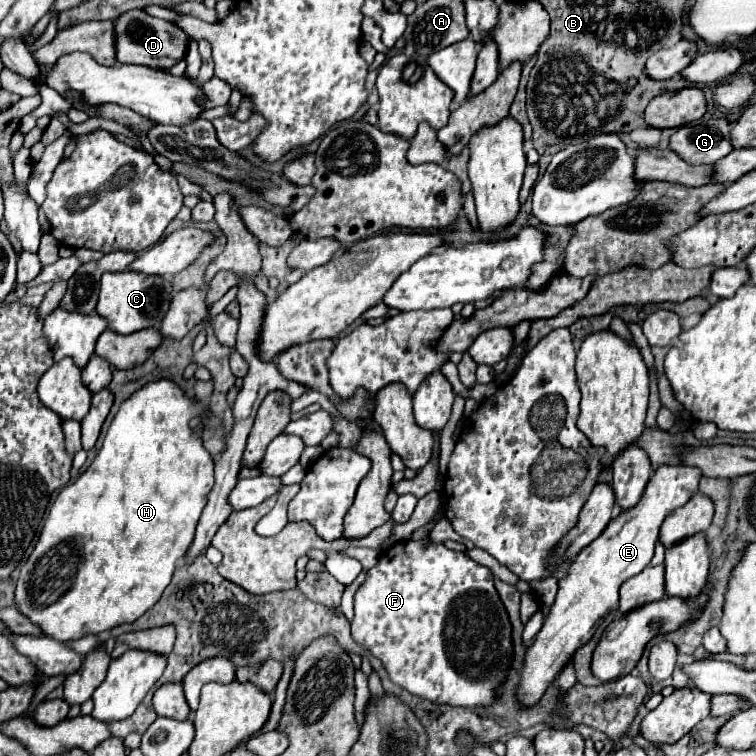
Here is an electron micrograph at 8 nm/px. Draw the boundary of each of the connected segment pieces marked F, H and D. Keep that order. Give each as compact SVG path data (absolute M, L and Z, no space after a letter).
M403 540L403 542L397 542L397 544L381 550L379 562L369 570L365 582L361 584L361 588L355 594L355 620L351 624L351 634L357 640L357 644L365 646L373 656L377 656L383 662L383 666L389 672L389 678L395 684L403 686L411 694L417 694L417 696L427 698L435 704L447 704L447 706L469 706L471 708L471 706L477 706L477 704L489 704L489 700L493 700L493 696L495 696L497 686L503 682L505 672L511 666L511 654L513 654L509 616L507 616L507 612L505 612L505 608L499 600L499 594L493 586L491 572L485 566L467 558L463 552L447 550L443 544L425 546L425 540L421 540L421 542Z
M169 380L147 384L121 404L93 464L77 482L67 484L57 494L41 536L19 572L15 606L41 628L43 636L59 642L79 640L85 634L131 624L157 604L195 538L195 526L213 488L215 466L201 444L201 428L191 430L189 426L193 416L203 416L205 412L205 406L187 398Z
M143 10L135 12L125 12L123 16L117 18L115 22L115 32L117 32L117 60L121 64L141 64L157 70L167 70L175 66L179 60L185 58L187 54L187 34L181 32L173 22L153 18L145 14Z

